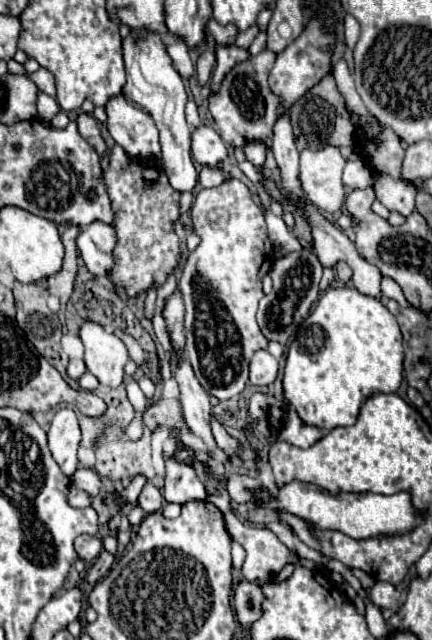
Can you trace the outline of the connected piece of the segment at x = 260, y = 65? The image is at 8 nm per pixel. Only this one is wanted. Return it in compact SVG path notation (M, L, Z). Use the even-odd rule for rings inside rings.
M263 50L257 56L251 56L245 62L233 66L223 78L219 90L211 94L209 112L219 128L223 142L229 148L243 148L247 142L253 140L271 146L273 126L279 120L279 114L283 114L281 98L275 96L267 84L267 76L273 64L275 64L275 52Z

